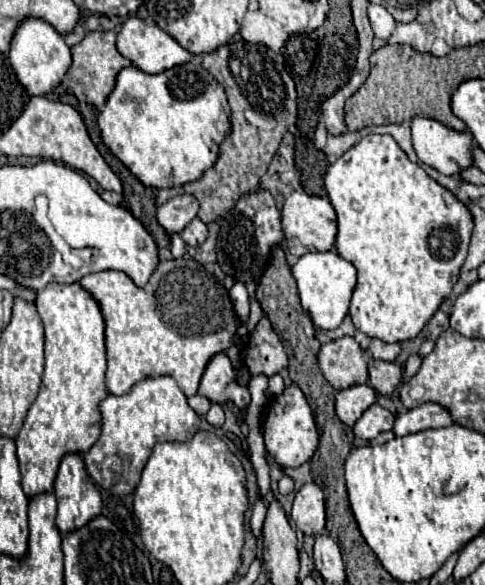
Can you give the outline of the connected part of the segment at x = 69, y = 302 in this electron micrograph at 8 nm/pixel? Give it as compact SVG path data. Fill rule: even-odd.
M48 283L36 297L38 313L44 321L46 329L46 365L42 375L42 385L36 401L32 403L26 421L16 437L16 449L18 449L18 461L22 471L22 489L28 497L34 497L36 493L52 491L58 465L66 453L86 453L96 439L100 437L100 401L108 395L104 373L106 373L106 345L104 345L104 315L100 311L98 301L80 285L60 285L60 283Z

